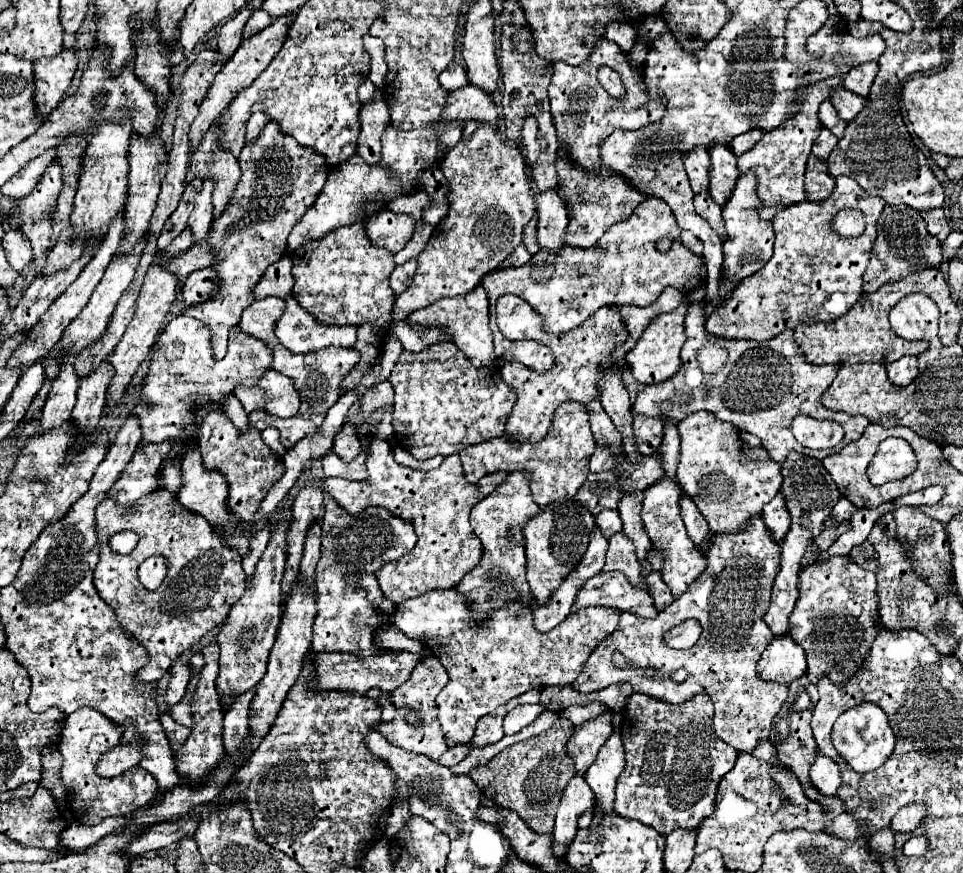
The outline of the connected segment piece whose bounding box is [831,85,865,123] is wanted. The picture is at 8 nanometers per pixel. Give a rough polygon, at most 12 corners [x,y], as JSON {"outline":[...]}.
{"outline":[[831,91],[839,117],[847,123],[865,107],[865,99],[845,91]]}

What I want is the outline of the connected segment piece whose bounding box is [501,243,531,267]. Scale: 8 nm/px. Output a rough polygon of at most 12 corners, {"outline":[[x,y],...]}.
{"outline":[[521,243],[501,267],[521,267],[531,259],[531,253]]}

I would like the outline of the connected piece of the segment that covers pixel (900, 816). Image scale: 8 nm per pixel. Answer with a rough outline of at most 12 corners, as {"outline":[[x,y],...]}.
{"outline":[[921,803],[903,807],[891,821],[893,831],[915,831],[927,809]]}

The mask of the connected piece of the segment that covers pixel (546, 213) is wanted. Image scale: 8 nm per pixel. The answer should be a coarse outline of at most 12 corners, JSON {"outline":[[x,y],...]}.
{"outline":[[553,191],[537,195],[541,249],[565,247],[567,209]]}

